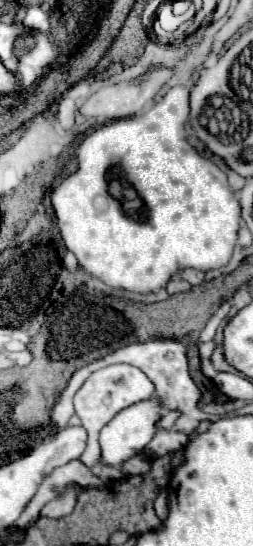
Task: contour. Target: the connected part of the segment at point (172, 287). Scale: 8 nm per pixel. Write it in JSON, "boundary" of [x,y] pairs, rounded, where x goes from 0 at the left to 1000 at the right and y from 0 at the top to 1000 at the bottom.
{"boundary":[[[680,505],[680,513],[664,516],[664,538],[704,538],[704,535],[743,535],[759,524],[743,516],[727,516],[711,505]]]}

